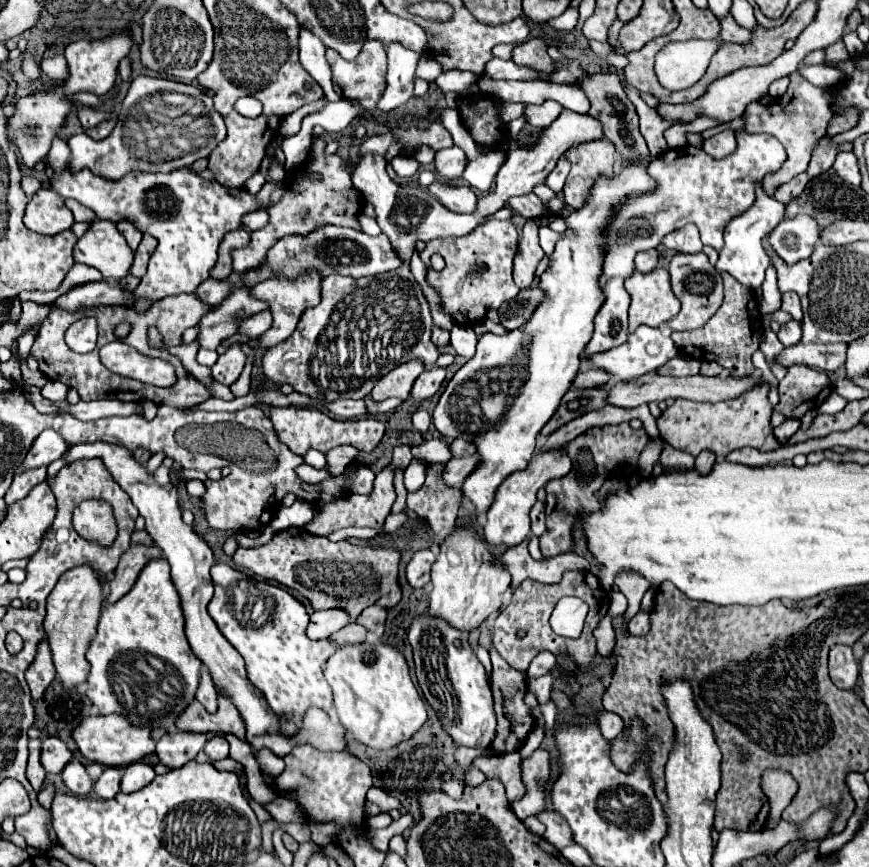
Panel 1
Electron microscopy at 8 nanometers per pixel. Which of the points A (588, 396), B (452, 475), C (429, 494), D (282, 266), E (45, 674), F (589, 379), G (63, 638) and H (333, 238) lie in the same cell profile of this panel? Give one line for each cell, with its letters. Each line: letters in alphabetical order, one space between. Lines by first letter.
A
B
C
D H
E
F
G

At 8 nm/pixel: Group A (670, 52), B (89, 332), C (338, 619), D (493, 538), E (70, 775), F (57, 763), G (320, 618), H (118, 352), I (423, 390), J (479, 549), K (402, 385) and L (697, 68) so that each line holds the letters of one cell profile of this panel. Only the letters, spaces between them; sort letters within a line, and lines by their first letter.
A L
B
C G
D
E
F
H
I
J
K

